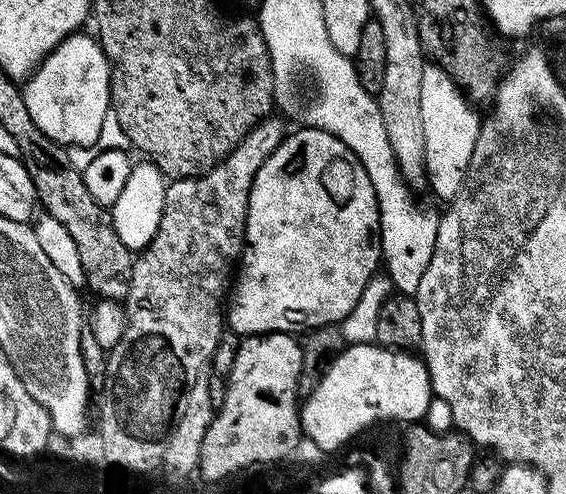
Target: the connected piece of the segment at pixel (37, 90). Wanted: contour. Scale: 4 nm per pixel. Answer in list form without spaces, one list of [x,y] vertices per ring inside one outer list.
[[[71,33],[30,74],[22,94],[36,127],[63,147],[95,144],[111,112],[110,59],[93,36]]]

